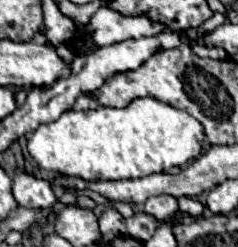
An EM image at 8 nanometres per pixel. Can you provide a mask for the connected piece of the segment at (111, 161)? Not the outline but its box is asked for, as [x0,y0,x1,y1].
[29,97,203,181]

